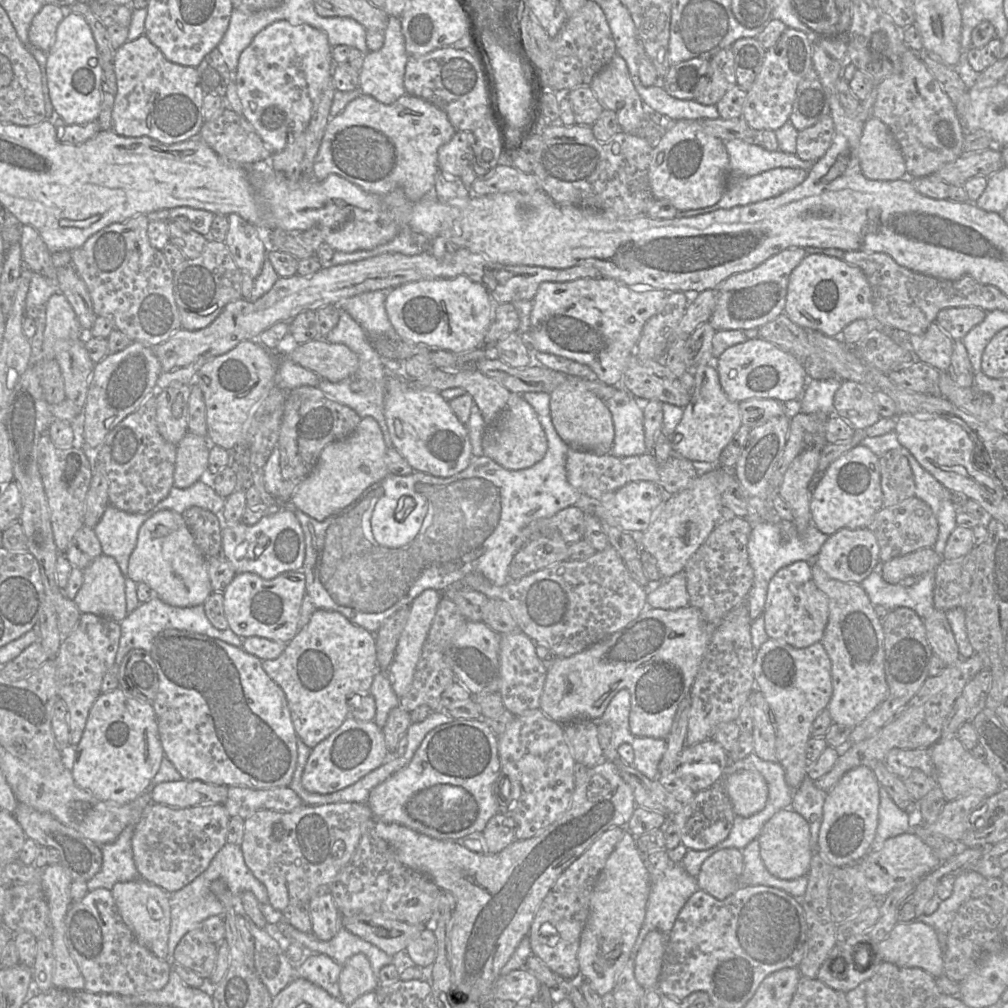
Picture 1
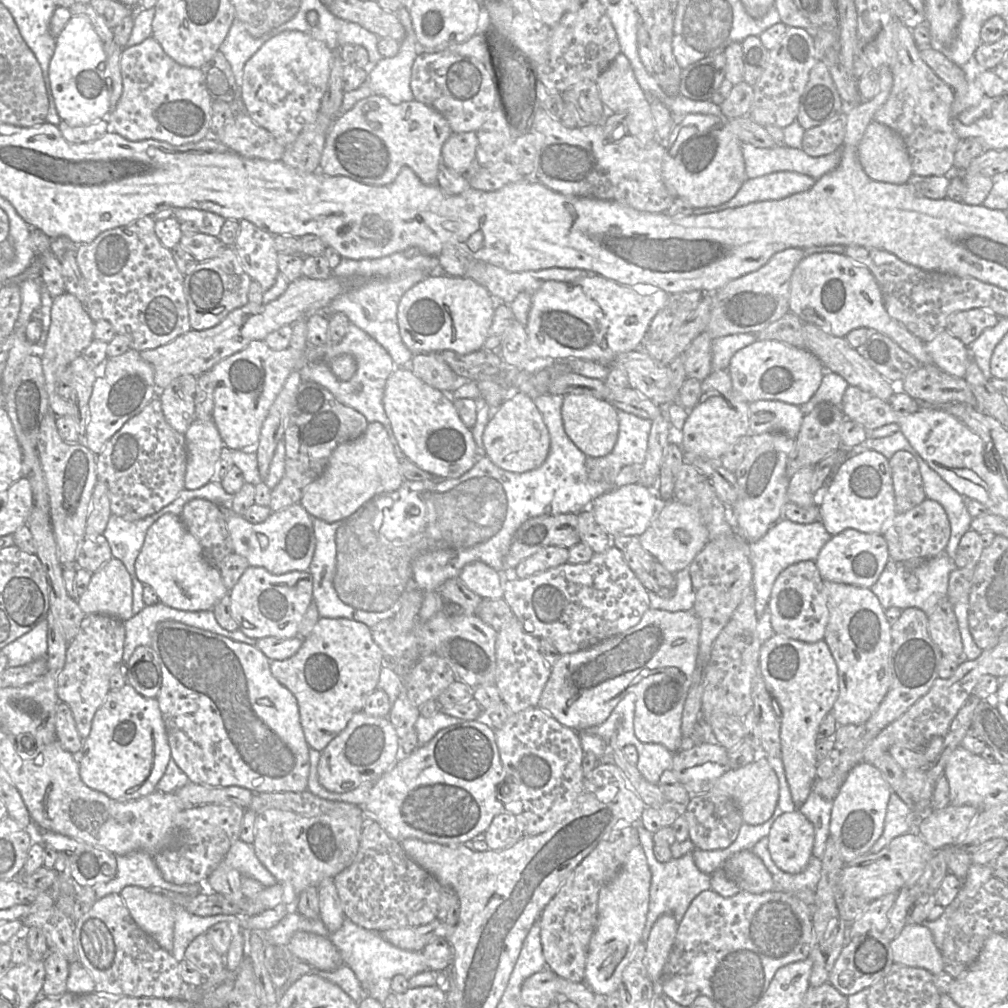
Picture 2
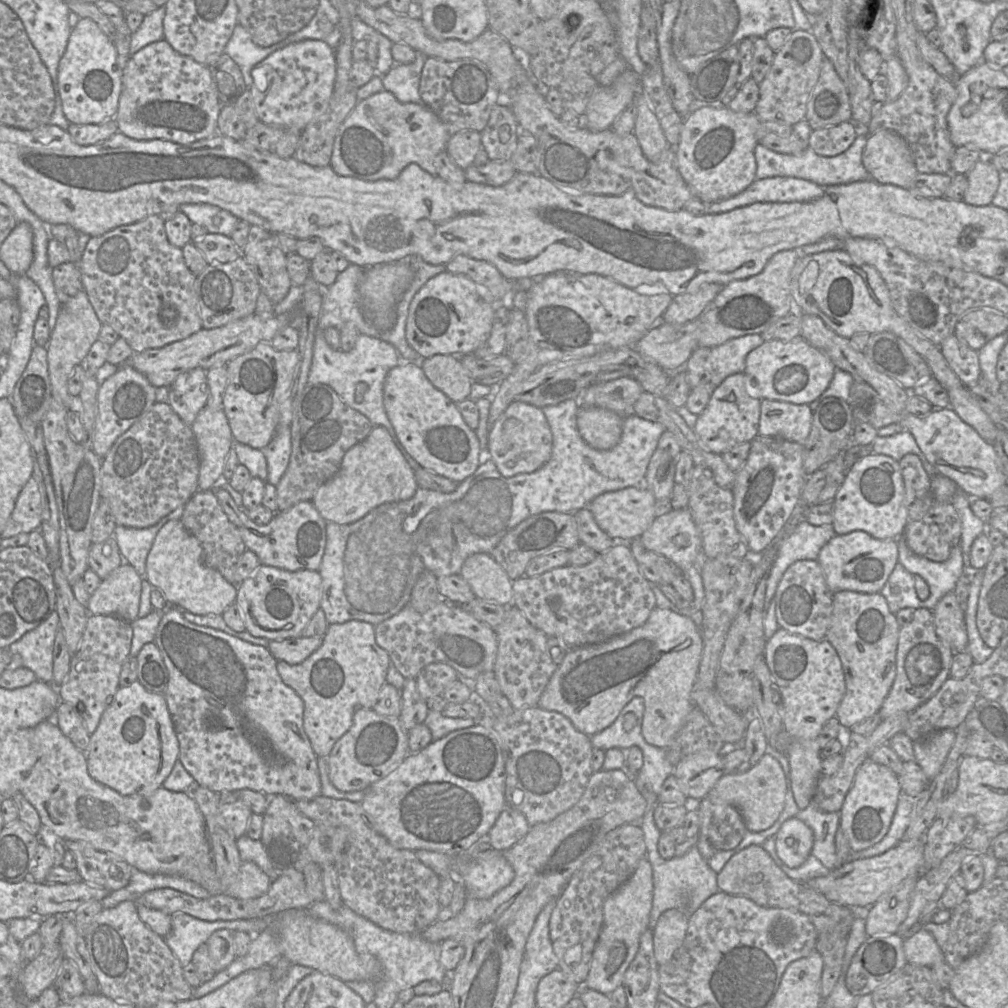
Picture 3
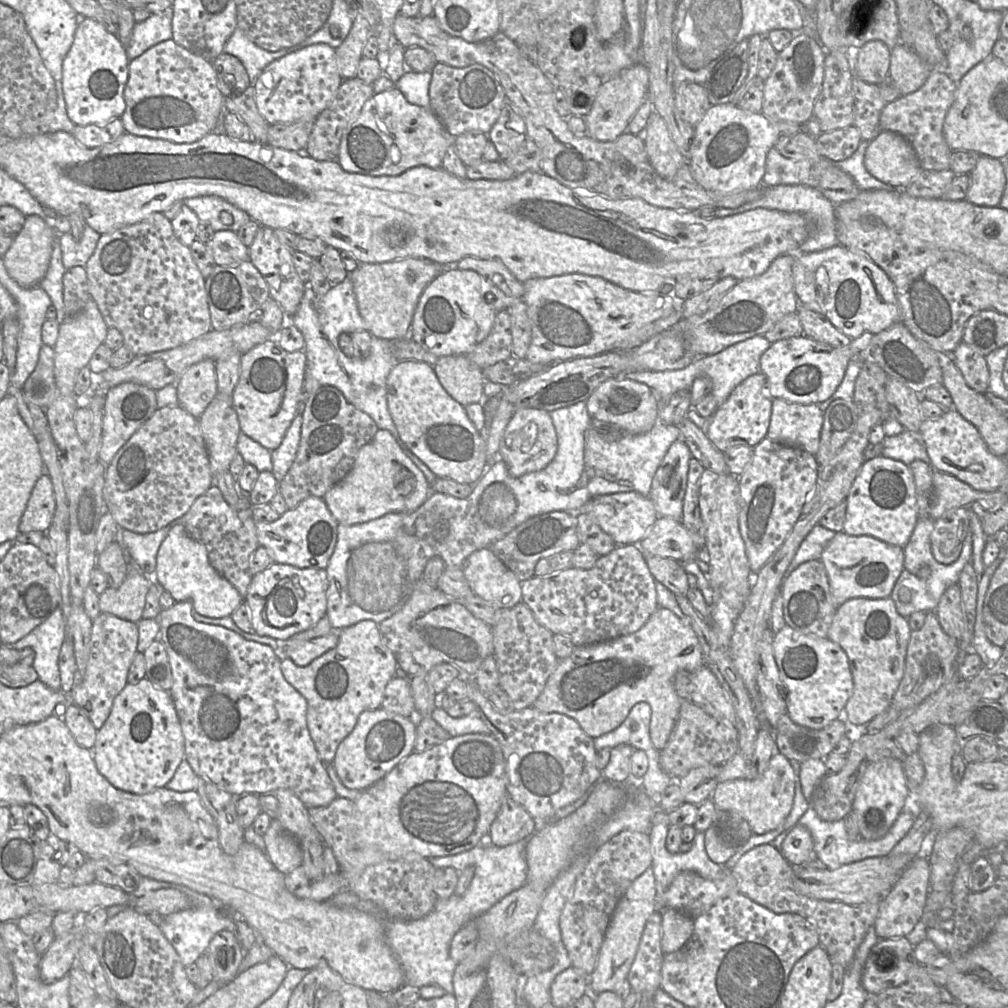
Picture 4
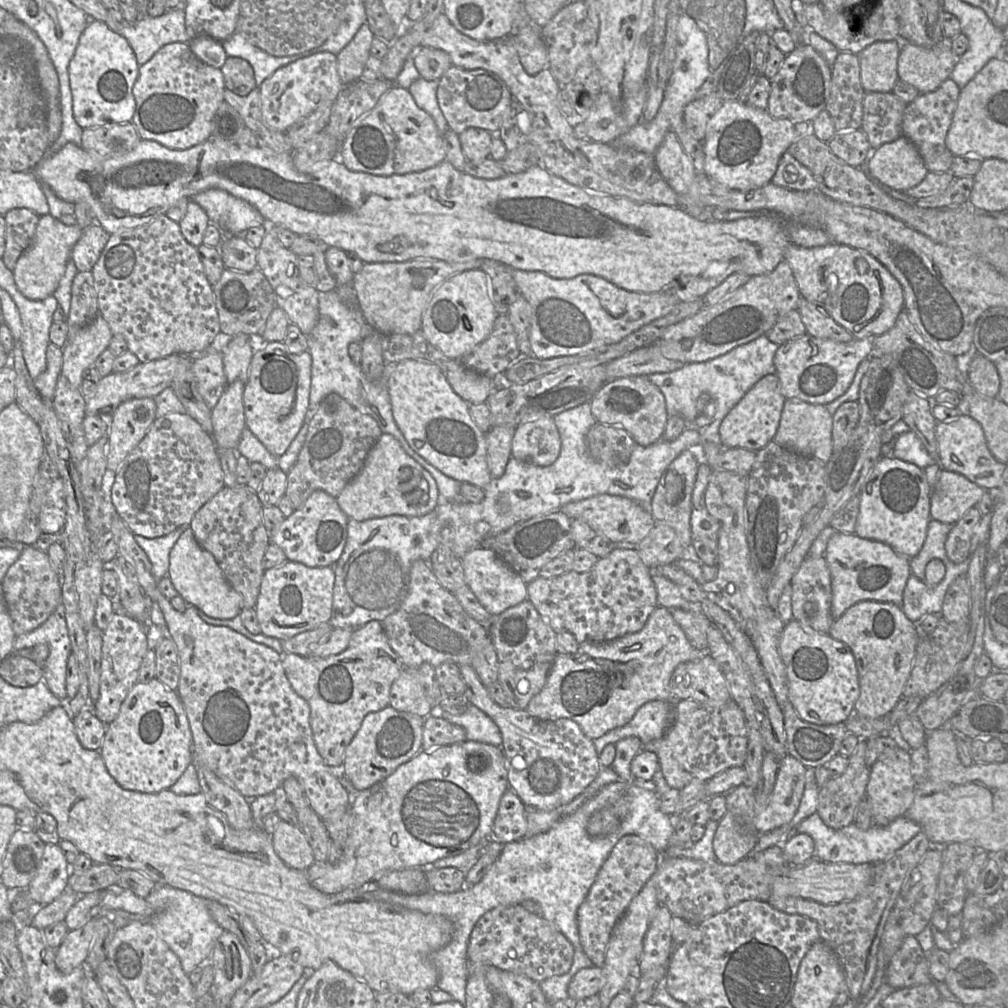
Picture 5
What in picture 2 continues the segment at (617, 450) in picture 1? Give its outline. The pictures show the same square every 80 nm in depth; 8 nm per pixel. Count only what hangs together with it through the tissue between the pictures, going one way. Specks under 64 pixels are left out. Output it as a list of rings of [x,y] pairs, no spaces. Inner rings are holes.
[[[618,410],[619,433],[617,442],[610,454],[599,459],[605,459],[612,468],[622,468],[632,464],[644,464],[648,448],[648,437],[652,421]]]

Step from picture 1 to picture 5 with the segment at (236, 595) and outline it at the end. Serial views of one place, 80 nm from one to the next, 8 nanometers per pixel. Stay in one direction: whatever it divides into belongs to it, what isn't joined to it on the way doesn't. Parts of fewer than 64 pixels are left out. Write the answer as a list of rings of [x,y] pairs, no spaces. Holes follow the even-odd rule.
[[[290,562],[265,570],[254,607],[261,634],[280,641],[329,623],[332,614],[335,573],[332,566],[308,567]]]

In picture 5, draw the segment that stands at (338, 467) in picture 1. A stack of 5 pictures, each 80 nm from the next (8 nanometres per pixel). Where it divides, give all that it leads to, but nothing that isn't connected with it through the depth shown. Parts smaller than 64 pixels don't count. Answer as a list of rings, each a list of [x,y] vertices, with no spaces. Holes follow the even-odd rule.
[[[383,433],[369,451],[360,472],[336,501],[349,519],[365,521],[391,515],[424,516],[442,503],[442,497],[429,472],[413,460],[392,435]]]

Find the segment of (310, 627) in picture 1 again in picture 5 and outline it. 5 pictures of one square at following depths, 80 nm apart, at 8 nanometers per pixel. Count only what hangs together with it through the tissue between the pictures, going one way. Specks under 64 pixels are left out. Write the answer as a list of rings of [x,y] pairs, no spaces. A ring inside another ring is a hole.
[[[369,621],[355,628],[348,647],[339,654],[322,658],[284,654],[282,663],[292,689],[309,704],[310,726],[318,753],[332,770],[341,770],[346,748],[364,717],[389,705],[391,686],[404,669],[388,643],[382,623]]]

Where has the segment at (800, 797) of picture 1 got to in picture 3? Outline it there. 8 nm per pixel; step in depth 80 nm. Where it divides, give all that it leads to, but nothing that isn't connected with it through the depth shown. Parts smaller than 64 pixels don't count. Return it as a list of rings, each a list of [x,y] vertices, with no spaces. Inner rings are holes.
[[[812,800],[805,809],[798,812],[796,817],[813,831],[812,856],[819,859],[829,870],[842,865],[838,863],[835,848],[835,836],[840,829],[839,812],[824,812]]]

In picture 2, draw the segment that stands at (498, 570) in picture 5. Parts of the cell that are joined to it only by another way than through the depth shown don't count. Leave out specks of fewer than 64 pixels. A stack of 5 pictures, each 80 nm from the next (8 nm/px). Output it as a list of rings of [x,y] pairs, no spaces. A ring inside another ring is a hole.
[[[476,561],[467,564],[459,575],[460,580],[482,599],[503,599],[504,574],[487,564]]]

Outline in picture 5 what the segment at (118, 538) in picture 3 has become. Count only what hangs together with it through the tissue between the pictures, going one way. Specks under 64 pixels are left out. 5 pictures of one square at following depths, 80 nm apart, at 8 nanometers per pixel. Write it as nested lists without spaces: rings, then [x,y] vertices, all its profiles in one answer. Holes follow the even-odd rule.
[[[181,526],[171,533],[157,538],[147,538],[138,534],[134,535],[135,541],[147,554],[152,564],[153,573],[158,579],[167,576],[170,551],[184,528],[187,527]]]

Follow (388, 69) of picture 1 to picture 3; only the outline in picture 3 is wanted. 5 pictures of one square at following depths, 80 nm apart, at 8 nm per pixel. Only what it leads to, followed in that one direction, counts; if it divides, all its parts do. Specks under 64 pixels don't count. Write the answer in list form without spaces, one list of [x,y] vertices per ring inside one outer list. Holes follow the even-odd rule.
[[[416,51],[416,58],[411,63],[399,63],[394,60],[393,67],[382,78],[384,90],[391,92],[401,103],[422,104],[419,95],[420,76],[425,60],[428,56],[421,51]]]

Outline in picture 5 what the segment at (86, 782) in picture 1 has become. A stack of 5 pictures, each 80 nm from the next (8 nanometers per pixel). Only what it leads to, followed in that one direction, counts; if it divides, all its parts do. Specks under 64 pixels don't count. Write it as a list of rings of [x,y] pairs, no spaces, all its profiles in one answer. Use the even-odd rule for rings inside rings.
[[[158,679],[137,682],[122,702],[117,717],[106,727],[99,753],[107,771],[121,788],[141,793],[169,789],[192,763],[192,734],[177,692],[168,689]]]

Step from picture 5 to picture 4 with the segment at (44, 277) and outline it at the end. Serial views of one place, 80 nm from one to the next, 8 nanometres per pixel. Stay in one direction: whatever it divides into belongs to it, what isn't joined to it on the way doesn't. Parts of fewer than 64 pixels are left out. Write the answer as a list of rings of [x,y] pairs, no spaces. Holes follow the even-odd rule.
[[[26,217],[23,228],[2,258],[8,274],[21,287],[37,286],[44,278],[57,236],[44,218]]]

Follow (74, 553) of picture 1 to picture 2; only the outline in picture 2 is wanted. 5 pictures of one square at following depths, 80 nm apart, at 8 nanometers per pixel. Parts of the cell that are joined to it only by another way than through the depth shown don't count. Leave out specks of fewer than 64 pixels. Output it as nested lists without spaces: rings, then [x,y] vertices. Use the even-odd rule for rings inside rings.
[[[103,535],[85,536],[77,550],[75,565],[93,573],[112,557],[109,543]]]

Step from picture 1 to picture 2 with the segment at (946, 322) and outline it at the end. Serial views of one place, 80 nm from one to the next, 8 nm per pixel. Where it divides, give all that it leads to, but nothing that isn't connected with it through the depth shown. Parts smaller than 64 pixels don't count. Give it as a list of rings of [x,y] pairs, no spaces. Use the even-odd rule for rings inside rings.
[[[979,308],[963,310],[948,317],[946,330],[968,347],[985,329],[995,326],[999,318]]]

